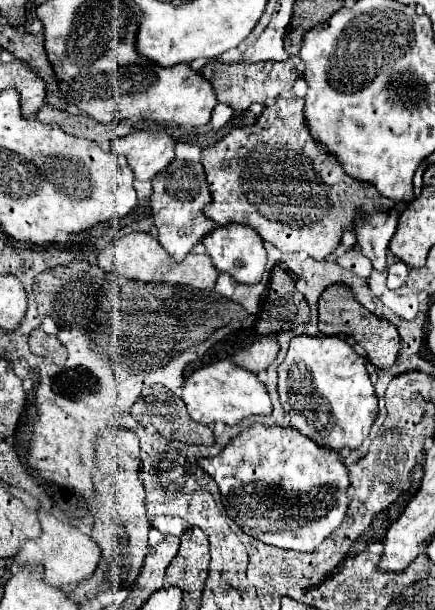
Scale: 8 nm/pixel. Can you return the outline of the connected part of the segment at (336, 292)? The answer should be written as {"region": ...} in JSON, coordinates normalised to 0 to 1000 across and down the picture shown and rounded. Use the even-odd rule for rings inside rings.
{"region":[[[789,467],[752,470],[752,500],[733,500],[733,539],[743,549],[784,549],[784,552],[816,556],[816,562],[834,572],[844,592],[871,605],[899,602],[917,575],[913,536],[876,520],[862,520],[839,503],[830,503],[811,477]]]}

